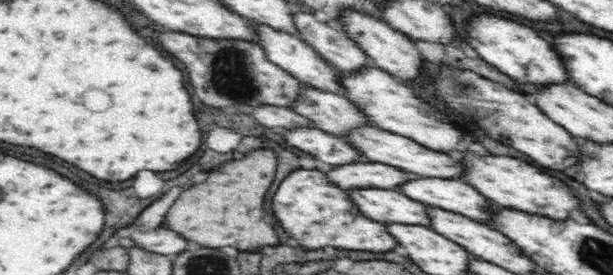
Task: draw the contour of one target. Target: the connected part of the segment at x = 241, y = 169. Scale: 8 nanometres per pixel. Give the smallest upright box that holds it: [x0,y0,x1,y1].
[166,148,278,250]

